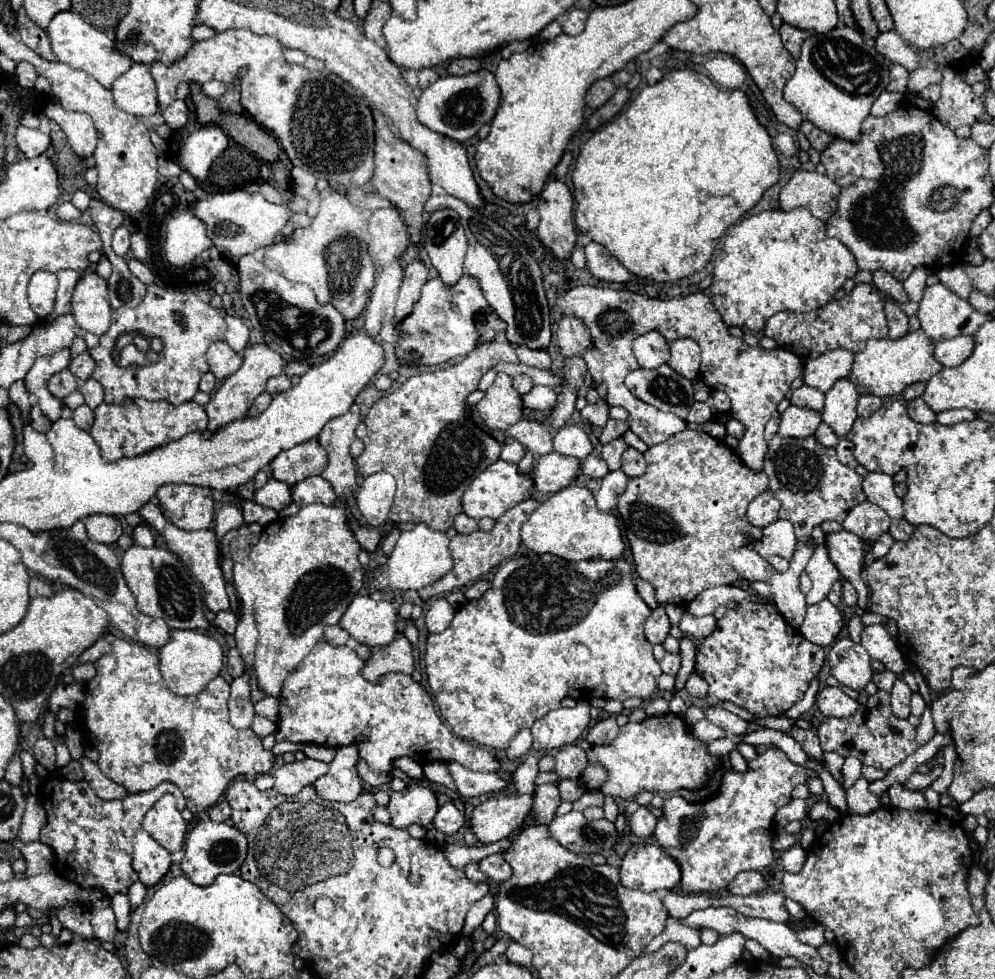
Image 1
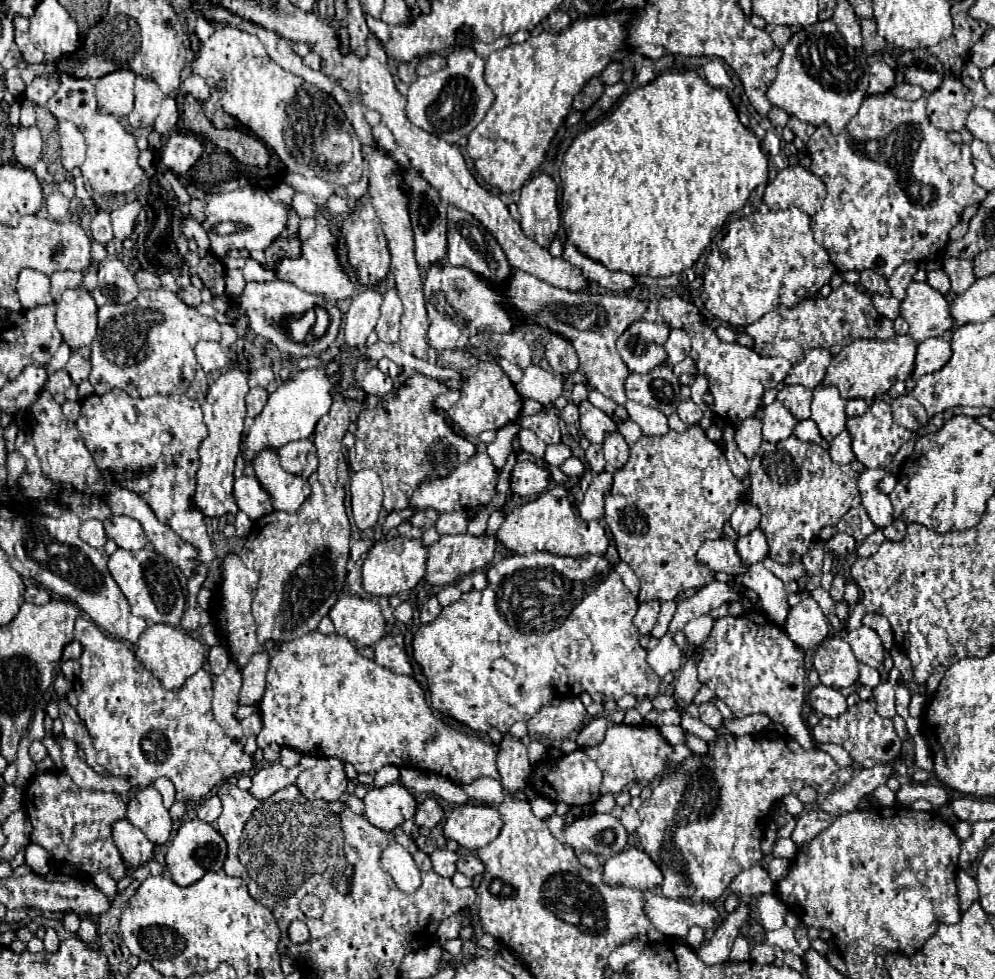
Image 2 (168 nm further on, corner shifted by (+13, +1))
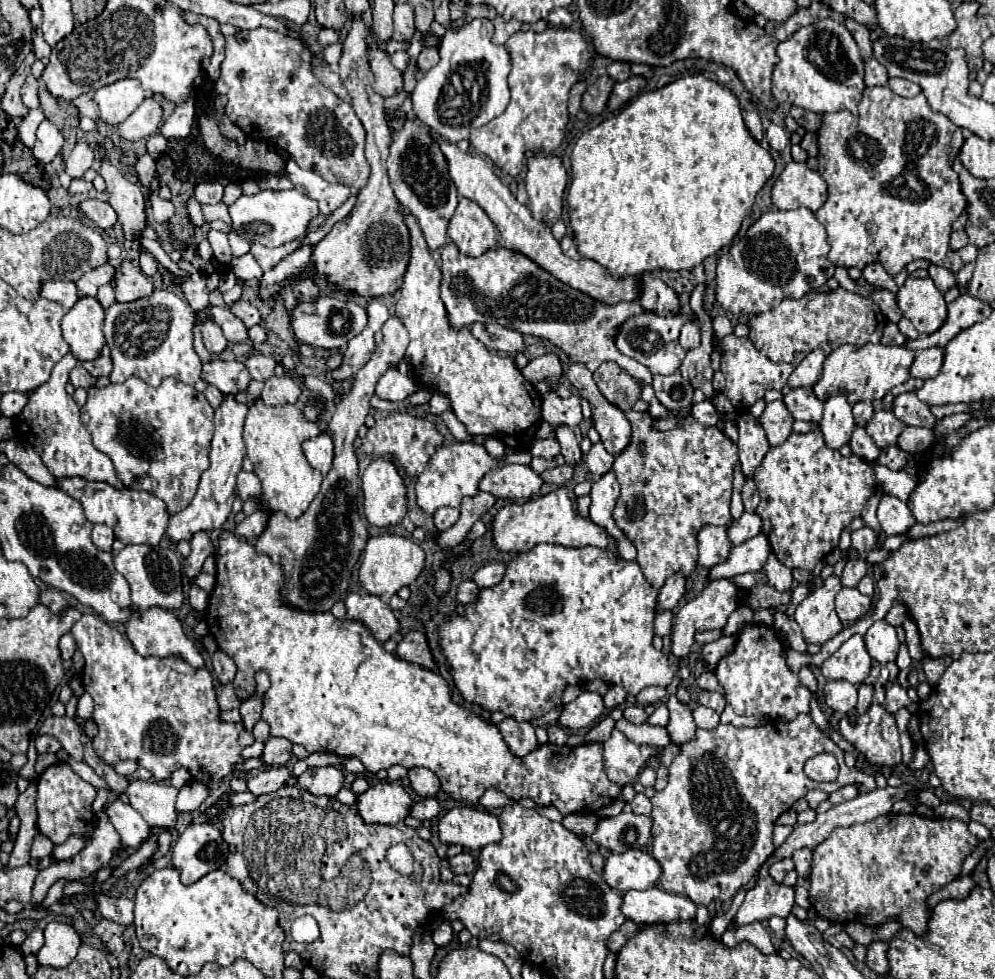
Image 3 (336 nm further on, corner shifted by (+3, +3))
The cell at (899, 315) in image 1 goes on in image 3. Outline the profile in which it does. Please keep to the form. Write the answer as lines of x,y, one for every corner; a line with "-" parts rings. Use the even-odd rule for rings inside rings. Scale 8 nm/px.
888,323
886,329
884,329
884,335
882,335
880,343
882,345
904,345
904,341
906,341
906,337
898,331
896,323

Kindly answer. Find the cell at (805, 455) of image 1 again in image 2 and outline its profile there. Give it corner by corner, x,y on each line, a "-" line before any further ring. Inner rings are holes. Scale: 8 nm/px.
794,435
780,443
762,441
758,453
750,459
750,479
752,479
752,487
748,501
760,507
762,511
760,529
764,531
764,535
768,535
770,557
778,563
800,561
808,543
816,539
816,531
822,529
824,525
834,525
840,519
840,515
844,515
858,501
858,489
856,489
858,473
852,471
848,465
836,465
830,459
828,451
824,451
818,445
804,443

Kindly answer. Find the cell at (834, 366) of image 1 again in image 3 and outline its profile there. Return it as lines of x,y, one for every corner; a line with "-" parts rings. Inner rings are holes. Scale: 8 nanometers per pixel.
820,349
810,351
802,363
792,371
792,375
788,377
788,385
790,387
812,387
820,373
822,373
822,365
824,365
824,353

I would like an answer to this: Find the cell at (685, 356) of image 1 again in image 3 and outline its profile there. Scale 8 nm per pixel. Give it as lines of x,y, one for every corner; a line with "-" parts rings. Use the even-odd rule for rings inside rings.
688,321
682,327
682,331
680,331
680,345
684,349
694,349
694,347
700,345
700,327
698,327
698,323

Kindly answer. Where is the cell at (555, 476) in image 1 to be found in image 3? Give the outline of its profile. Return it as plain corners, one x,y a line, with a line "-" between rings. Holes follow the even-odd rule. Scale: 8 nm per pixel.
504,465
488,471
478,487
502,499
528,499
540,491
542,479
528,465

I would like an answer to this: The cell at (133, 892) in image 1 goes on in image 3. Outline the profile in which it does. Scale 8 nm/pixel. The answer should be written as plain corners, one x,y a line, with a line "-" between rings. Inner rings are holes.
164,829
164,831
160,833
160,837
158,837
158,851
154,853
154,857
160,859
160,857
170,849
170,843
172,843
172,833
170,833
168,829

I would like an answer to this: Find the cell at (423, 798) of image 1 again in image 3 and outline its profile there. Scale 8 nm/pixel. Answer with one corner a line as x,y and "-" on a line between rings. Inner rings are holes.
390,781
368,787
356,799
356,811
364,823
394,825
404,821
404,817
410,813
410,805
410,795
398,783

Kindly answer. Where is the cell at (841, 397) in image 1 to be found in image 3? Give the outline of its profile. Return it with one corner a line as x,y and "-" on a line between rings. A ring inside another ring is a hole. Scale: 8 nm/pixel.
832,395
824,403
824,419
818,425
824,433
824,441
830,449
840,449
846,445
854,431
854,417
852,405
842,395

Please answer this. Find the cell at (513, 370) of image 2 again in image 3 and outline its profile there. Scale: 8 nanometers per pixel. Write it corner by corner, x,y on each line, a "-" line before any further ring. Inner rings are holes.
548,353
548,355
542,355
542,357
532,359
532,361
522,369
522,375
524,375
530,383
548,381
550,387
552,387
552,391
556,391
558,385
560,385
560,379
562,379
562,375
564,375
564,371
562,371
560,357
554,355
554,353

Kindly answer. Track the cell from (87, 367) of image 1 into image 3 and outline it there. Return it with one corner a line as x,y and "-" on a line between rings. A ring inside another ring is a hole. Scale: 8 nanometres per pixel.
100,355
100,357
94,359
94,361
86,361
86,363
82,363
82,365
84,365
86,371
92,373
94,377
110,375
110,371
112,371
112,359
110,359
110,357
104,357
104,355

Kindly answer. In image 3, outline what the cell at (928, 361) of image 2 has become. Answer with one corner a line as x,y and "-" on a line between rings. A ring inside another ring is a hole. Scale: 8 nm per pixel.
930,347
924,351
914,353
914,363
910,365
910,375
918,379
930,379
938,375
938,369
942,367
942,349

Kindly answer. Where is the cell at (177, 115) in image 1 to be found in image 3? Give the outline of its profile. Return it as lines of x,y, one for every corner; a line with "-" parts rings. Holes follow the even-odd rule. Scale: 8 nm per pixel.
186,101
184,105
176,107
174,113
168,117
168,121
162,125
160,133
166,137
166,139
172,139
172,137
188,137
190,135
190,129
192,129
192,123
194,123
194,105
190,101

